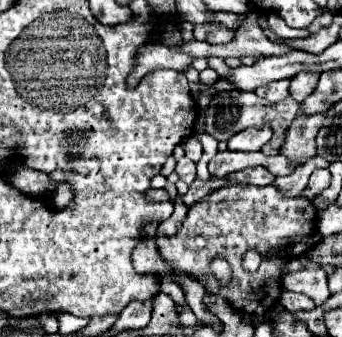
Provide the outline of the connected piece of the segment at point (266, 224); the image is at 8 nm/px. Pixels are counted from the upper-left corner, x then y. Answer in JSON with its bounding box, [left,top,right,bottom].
[156,185,318,317]

